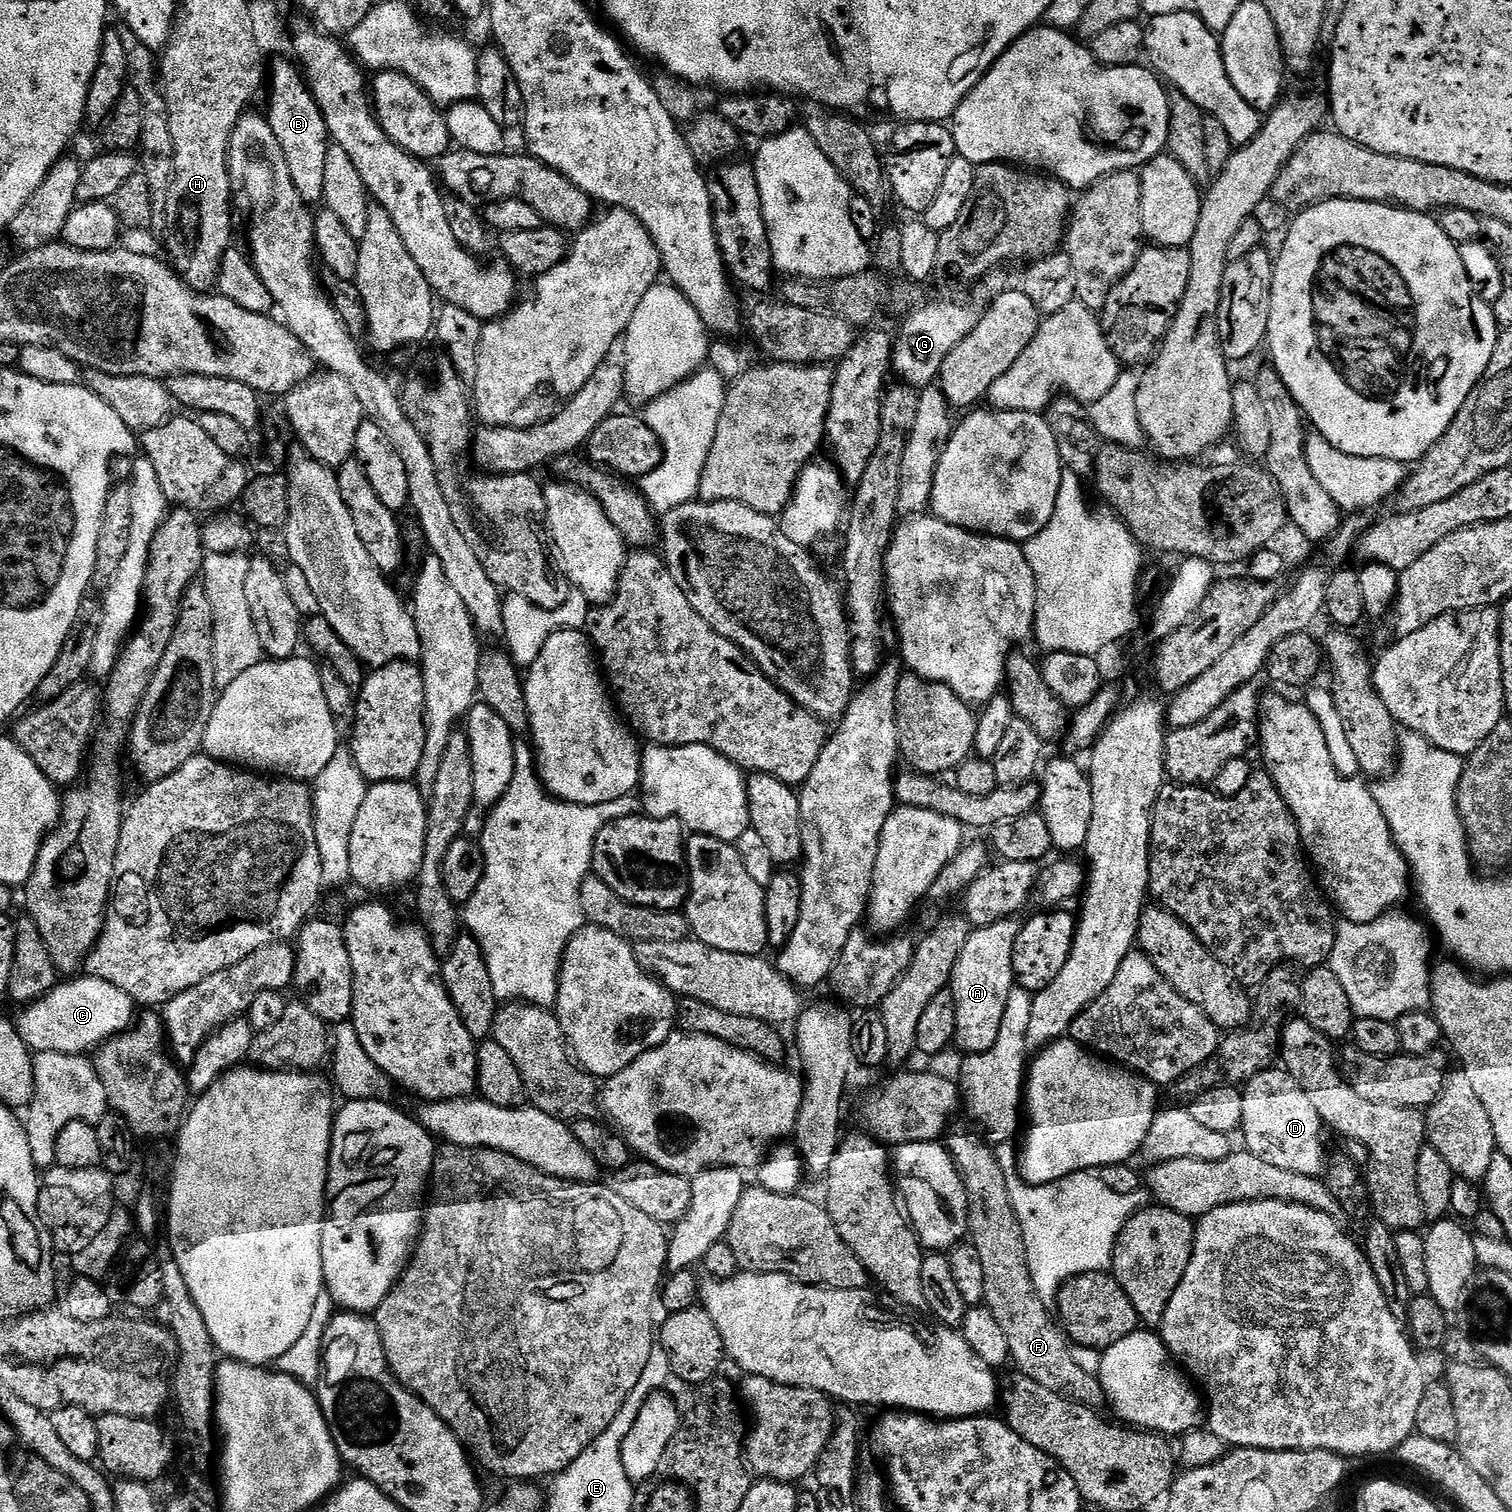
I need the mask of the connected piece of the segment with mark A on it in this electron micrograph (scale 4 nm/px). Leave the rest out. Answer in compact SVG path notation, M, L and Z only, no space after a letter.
M1009 918L969 931L966 946L962 946L962 954L958 954L950 987L956 1011L954 1044L957 1049L961 1048L961 1053L985 1052L990 1050L990 1046L994 1046L994 1042L998 1042L1002 1014L1006 1014L1006 1002L1015 983L1012 951L1020 926L1019 919Z

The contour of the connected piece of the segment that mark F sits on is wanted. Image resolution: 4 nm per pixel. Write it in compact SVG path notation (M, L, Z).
M975 1131L972 1132L965 1136L949 1135L946 1147L968 1191L968 1236L982 1258L986 1274L984 1304L990 1314L998 1318L998 1326L1002 1326L1006 1334L1006 1343L1012 1355L1011 1363L1017 1364L1020 1367L1017 1369L1038 1382L1038 1386L1046 1386L1046 1390L1054 1394L1072 1400L1075 1404L1084 1404L1087 1408L1103 1409L1106 1397L1099 1379L1086 1374L1086 1370L1074 1362L1073 1345L1063 1327L1054 1319L1053 1313L1052 1316L1048 1313L1049 1305L1038 1294L1038 1290L1034 1290L1022 1226L1016 1217L1006 1174L1002 1174L998 1166L993 1145L981 1139Z

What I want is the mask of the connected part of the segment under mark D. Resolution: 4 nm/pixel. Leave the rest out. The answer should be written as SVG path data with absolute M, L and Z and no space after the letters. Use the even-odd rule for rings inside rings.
M1273 1066L1249 1080L1242 1091L1240 1132L1244 1136L1243 1147L1246 1151L1254 1154L1254 1158L1262 1158L1262 1162L1270 1166L1278 1166L1278 1170L1294 1170L1294 1174L1323 1177L1326 1172L1326 1125L1318 1110L1314 1110L1314 1102L1310 1102L1306 1090L1294 1082L1292 1075L1283 1067Z

